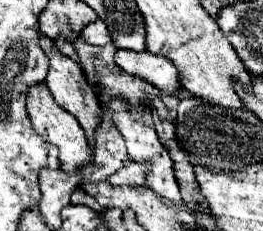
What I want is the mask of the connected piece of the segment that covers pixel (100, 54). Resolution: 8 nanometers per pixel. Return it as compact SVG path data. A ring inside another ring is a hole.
M74 35L74 47L76 47L76 51L78 51L80 59L82 59L82 71L84 71L86 79L88 79L88 85L94 89L94 93L98 95L98 101L100 101L102 105L106 105L106 103L112 99L112 95L120 95L120 93L128 95L128 103L130 103L132 107L136 107L138 103L144 105L144 99L146 99L146 97L160 95L160 91L158 91L154 85L150 85L150 83L146 83L146 81L142 81L142 79L138 79L138 77L134 77L134 75L128 75L126 71L122 71L122 69L114 63L116 45L98 47L98 45L86 43L80 35Z

